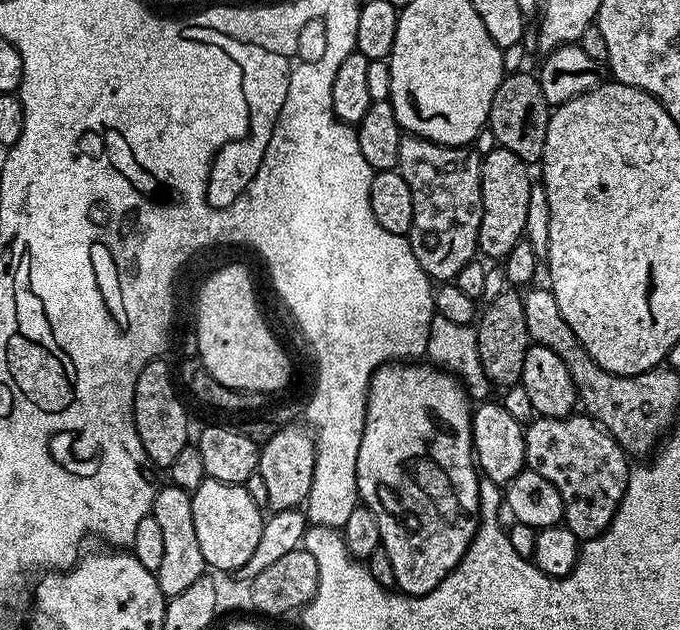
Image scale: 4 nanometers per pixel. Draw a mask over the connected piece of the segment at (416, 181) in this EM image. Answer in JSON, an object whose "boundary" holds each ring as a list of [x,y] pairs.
{"boundary":[[[405,135],[400,142],[400,177],[410,186],[410,198],[414,206],[412,229],[407,237],[414,250],[414,258],[422,270],[436,282],[450,282],[462,267],[475,259],[478,247],[480,220],[482,218],[481,198],[481,153],[471,152],[468,146],[455,148],[445,144],[435,144],[420,136]]]}

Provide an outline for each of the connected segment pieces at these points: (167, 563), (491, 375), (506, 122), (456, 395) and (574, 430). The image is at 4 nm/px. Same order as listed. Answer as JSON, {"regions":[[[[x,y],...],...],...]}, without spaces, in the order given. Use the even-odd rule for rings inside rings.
{"regions":[[[[175,486],[161,487],[156,493],[150,515],[158,518],[162,530],[162,566],[158,566],[156,581],[165,598],[182,594],[198,578],[205,575],[202,550],[198,550],[198,533],[194,530],[194,510],[189,492]]],[[[505,290],[496,299],[485,303],[475,325],[480,364],[491,385],[498,388],[519,383],[522,366],[525,365],[526,350],[532,345],[526,327],[523,297],[514,292],[517,291]]],[[[519,70],[505,75],[498,90],[494,94],[494,102],[490,106],[487,127],[492,128],[492,136],[497,145],[513,151],[518,158],[527,162],[543,161],[546,146],[546,130],[550,106],[542,94],[542,86],[535,75],[527,70]]],[[[393,362],[384,364],[372,375],[372,384],[368,387],[368,405],[366,406],[366,426],[362,430],[362,446],[358,446],[358,466],[356,467],[356,481],[360,491],[360,504],[368,508],[378,518],[380,531],[380,547],[386,550],[390,558],[390,566],[394,566],[396,588],[401,593],[410,596],[424,596],[438,582],[442,582],[452,573],[454,566],[466,554],[472,545],[472,537],[476,534],[479,510],[479,482],[478,465],[472,451],[472,414],[474,408],[465,386],[448,371],[443,371],[428,362]]],[[[587,414],[533,419],[524,429],[524,441],[527,467],[552,482],[561,496],[563,523],[581,542],[602,535],[610,526],[628,485],[629,457],[620,443]]]]}

